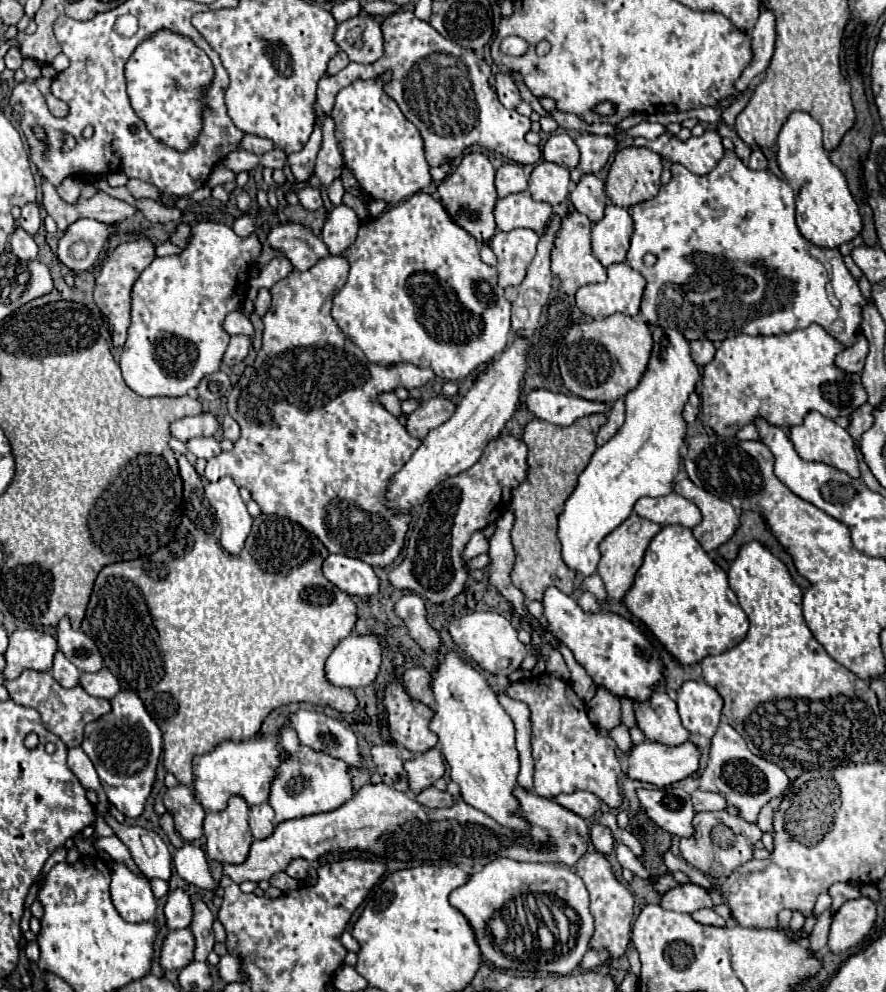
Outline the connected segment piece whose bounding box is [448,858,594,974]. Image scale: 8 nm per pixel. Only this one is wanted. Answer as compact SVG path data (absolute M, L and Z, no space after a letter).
M496 858L492 860L490 864L486 864L480 872L474 872L470 874L468 882L458 886L452 894L450 894L450 904L462 912L468 920L468 924L472 926L474 930L474 936L476 936L476 944L480 948L480 954L482 958L492 964L494 968L500 968L500 970L514 970L520 966L520 962L516 960L510 960L506 954L502 954L502 950L498 950L494 944L492 944L492 938L490 934L486 932L486 922L490 920L490 916L494 914L494 910L502 908L502 904L506 904L506 900L512 900L514 896L522 894L522 892L552 892L556 896L560 896L570 908L574 908L580 916L580 932L578 932L578 938L576 938L576 946L560 956L558 960L551 961L550 964L544 966L545 972L556 974L570 974L582 960L584 952L588 950L588 940L592 936L592 930L594 930L594 920L592 920L592 914L588 910L588 894L586 894L586 886L582 882L582 878L578 874L574 874L572 868L566 868L566 866L558 866L558 864L540 864L540 862L516 862L516 860L510 860L510 858Z

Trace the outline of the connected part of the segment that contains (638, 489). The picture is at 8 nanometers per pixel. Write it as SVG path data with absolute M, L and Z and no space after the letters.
M654 328L654 348L648 362L648 368L640 380L640 384L626 394L626 420L620 426L620 430L604 444L600 446L584 472L578 476L578 484L574 492L564 502L564 510L558 516L558 540L562 544L562 560L570 570L582 576L592 576L596 572L596 566L600 562L598 544L614 530L618 528L630 514L638 498L642 496L666 496L670 494L672 482L680 470L680 448L684 448L686 438L686 420L682 418L684 404L694 392L696 382L700 378L698 366L690 358L690 344L688 340L670 328Z

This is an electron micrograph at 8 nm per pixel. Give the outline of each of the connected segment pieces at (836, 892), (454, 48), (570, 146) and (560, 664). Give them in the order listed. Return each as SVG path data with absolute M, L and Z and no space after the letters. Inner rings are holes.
M836 882L828 888L828 894L832 898L832 910L838 910L846 900L852 900L852 898L858 898L860 892L856 886L852 884L846 884L846 882Z
M394 12L382 20L382 36L384 36L384 54L372 62L372 64L356 64L350 62L344 70L330 76L324 74L318 82L318 100L316 100L316 114L330 114L334 106L334 96L340 92L340 88L348 86L354 80L368 80L376 78L386 70L392 70L392 82L386 84L386 92L396 100L404 116L420 130L424 138L426 148L426 160L430 166L440 166L446 156L456 158L464 148L468 146L484 146L488 150L500 152L506 158L518 162L518 164L536 164L540 158L540 148L532 146L524 140L526 132L530 130L530 118L520 116L516 110L506 110L500 100L496 98L496 92L490 86L490 66L476 58L476 54L468 48L460 48L456 42L444 38L438 34L428 22L414 16L414 12Z
M566 132L552 134L542 148L542 156L544 156L544 160L566 166L568 170L576 168L578 160L580 160L578 146L574 144L574 140Z
M553 650L550 658L546 660L546 674L558 676L560 680L570 680L570 670L558 650Z

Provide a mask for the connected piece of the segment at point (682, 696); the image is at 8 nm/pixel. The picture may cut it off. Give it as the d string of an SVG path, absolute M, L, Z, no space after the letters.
M704 680L687 681L678 690L678 714L690 734L712 738L722 718L722 698Z

